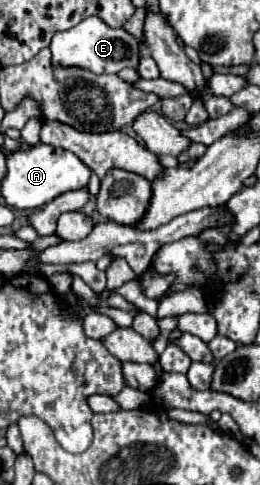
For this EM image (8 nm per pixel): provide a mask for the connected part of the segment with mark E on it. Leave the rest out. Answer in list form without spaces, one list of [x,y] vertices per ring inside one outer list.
[[[89,16],[67,32],[57,32],[51,40],[53,64],[67,64],[87,68],[91,72],[121,72],[123,68],[137,68],[141,60],[141,42],[125,28],[111,28],[99,16]]]

